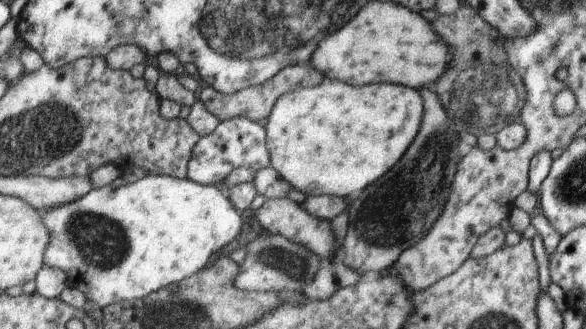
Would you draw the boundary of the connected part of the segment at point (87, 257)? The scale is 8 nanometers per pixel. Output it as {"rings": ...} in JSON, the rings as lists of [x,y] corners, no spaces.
{"rings":[[[147,175],[136,182],[132,182],[132,184],[124,184],[118,186],[118,188],[112,188],[110,185],[94,188],[80,200],[76,200],[76,202],[62,204],[60,208],[46,210],[46,212],[42,211],[41,213],[45,224],[49,227],[53,236],[53,239],[50,240],[49,248],[45,251],[45,266],[59,270],[66,279],[66,286],[81,290],[86,295],[88,301],[93,302],[101,309],[108,307],[109,304],[144,298],[165,286],[192,276],[208,264],[212,254],[218,252],[223,247],[226,248],[231,242],[234,243],[234,240],[242,230],[241,213],[237,211],[237,208],[232,204],[221,186],[203,185],[188,178],[174,178],[168,175]]]}

